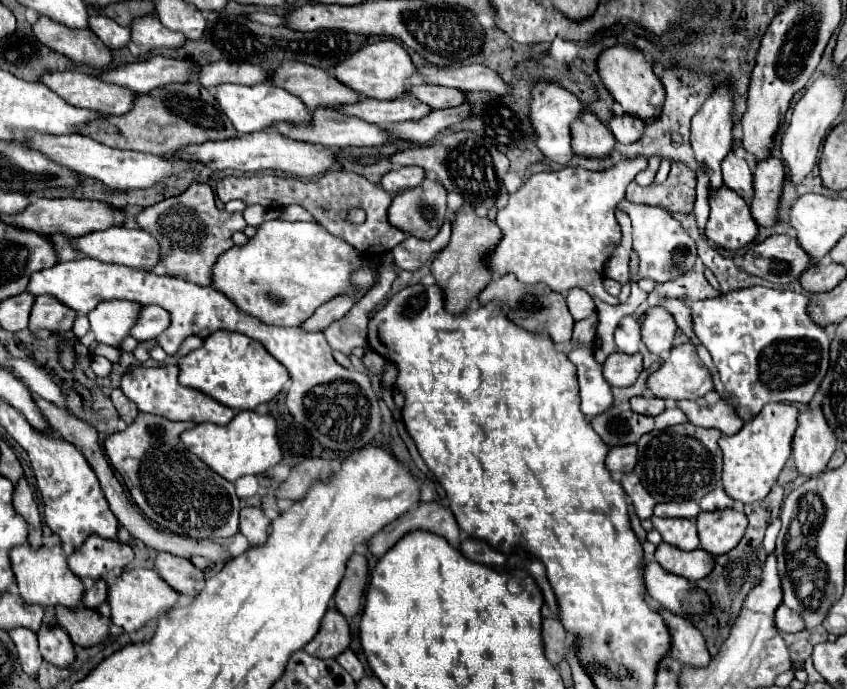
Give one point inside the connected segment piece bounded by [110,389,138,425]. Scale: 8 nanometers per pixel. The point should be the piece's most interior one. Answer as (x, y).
(126, 409)

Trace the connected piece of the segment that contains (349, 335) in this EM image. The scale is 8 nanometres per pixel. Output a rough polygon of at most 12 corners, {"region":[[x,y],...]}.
{"region":[[378,257],[380,279],[346,317],[324,329],[332,349],[350,355],[366,339],[368,313],[386,297],[400,269]]}

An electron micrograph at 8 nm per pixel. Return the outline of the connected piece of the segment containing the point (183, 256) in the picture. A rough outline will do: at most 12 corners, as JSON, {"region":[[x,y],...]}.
{"region":[[214,191],[144,209],[138,223],[162,247],[154,273],[212,285],[212,265],[246,227],[216,209]]}

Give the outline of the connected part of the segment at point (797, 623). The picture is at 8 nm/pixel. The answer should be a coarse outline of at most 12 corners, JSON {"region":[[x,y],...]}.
{"region":[[786,605],[776,611],[776,625],[780,631],[804,631],[800,615]]}

